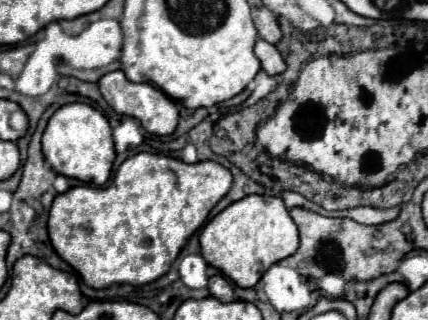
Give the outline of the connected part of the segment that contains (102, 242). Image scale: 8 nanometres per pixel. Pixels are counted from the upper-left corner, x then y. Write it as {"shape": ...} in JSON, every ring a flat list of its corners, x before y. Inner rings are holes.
{"shape":[[141,152,127,158,111,184,103,188,75,186,53,200,49,212,49,238,55,252,77,270,81,280,91,288,107,288,111,284,133,284,143,286,155,282,167,274,169,266,181,252,189,236,199,230,211,208,229,192,231,172,217,162,185,164,181,160]]}

